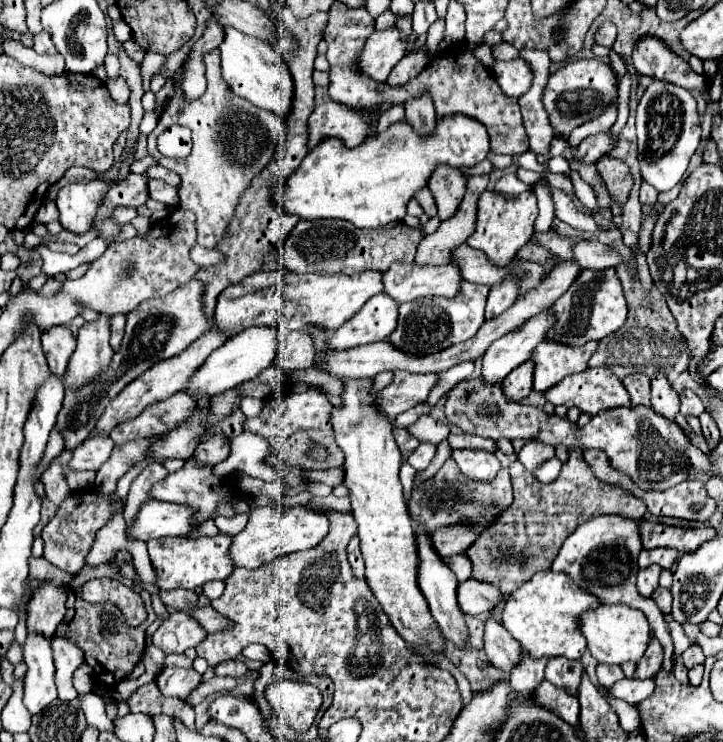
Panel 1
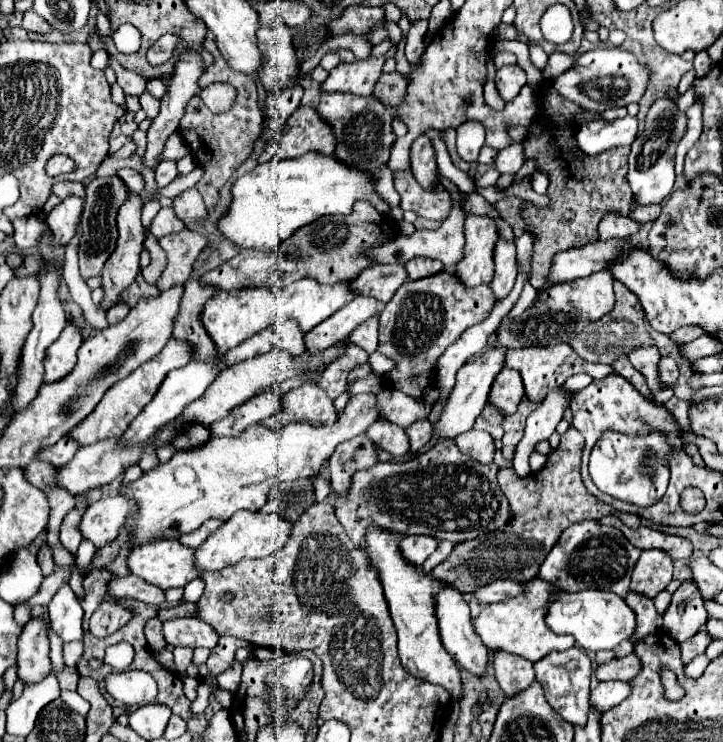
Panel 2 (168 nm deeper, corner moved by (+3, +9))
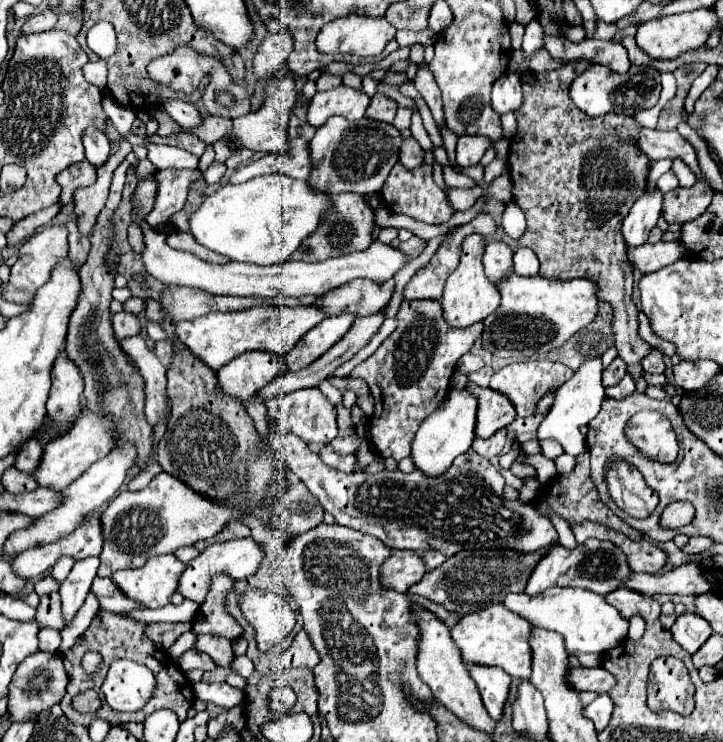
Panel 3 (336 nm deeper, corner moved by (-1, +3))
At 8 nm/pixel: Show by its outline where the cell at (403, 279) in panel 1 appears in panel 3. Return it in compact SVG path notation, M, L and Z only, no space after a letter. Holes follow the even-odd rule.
M353 280L343 288L335 288L323 296L319 296L313 306L323 308L327 316L333 314L357 314L357 316L371 316L385 308L391 300L393 280L385 284L377 284L371 280Z

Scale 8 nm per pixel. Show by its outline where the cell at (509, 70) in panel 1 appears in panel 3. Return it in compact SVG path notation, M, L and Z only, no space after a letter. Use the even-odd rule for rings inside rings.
M507 72L493 84L493 98L491 106L497 114L515 112L523 104L523 90L519 74Z

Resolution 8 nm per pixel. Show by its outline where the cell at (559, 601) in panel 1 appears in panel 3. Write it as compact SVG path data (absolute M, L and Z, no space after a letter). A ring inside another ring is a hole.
M495 604L479 612L467 614L451 630L451 638L459 646L465 664L497 666L503 668L509 676L521 680L527 680L531 676L531 648L527 642L529 634L531 634L531 624L519 614L509 614L509 610L503 604Z

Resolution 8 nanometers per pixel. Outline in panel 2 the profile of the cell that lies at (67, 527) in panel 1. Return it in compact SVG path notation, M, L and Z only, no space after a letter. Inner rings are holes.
M45 542L43 546L39 546L39 552L37 552L37 562L39 562L39 566L41 566L41 570L43 570L43 574L47 576L47 574L51 574L53 572L53 548Z

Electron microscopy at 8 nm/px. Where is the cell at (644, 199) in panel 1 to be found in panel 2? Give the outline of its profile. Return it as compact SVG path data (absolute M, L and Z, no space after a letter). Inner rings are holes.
M653 204L653 206L637 206L637 208L631 210L629 218L633 218L635 222L653 222L659 214L661 214L661 204Z

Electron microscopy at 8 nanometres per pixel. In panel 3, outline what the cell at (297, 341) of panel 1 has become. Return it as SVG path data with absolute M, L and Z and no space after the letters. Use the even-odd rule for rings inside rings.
M245 352L217 370L217 384L223 394L247 402L263 384L269 384L277 374L283 374L283 356L267 352Z

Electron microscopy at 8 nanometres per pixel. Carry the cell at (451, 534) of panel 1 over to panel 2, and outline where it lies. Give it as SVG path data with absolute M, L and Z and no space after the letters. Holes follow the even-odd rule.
M405 536L401 540L401 552L411 564L421 566L437 550L439 544L441 540L431 536Z

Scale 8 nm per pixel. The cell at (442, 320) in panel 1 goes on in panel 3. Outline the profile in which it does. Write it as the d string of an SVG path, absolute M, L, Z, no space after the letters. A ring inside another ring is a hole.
M405 300L397 318L397 330L373 356L353 370L353 376L363 378L375 398L375 412L367 420L373 448L379 456L391 456L399 462L411 454L411 440L423 418L445 400L443 394L449 390L449 378L455 372L455 364L481 336L483 322L463 330L451 328L443 320L441 304L437 300Z

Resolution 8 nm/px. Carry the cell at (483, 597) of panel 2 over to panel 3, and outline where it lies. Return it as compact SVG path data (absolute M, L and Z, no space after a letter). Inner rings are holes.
M549 588L547 592L539 596L527 596L527 594L507 594L503 600L503 606L513 610L515 614L523 616L531 624L557 632L565 640L567 650L575 652L597 652L603 654L609 648L615 648L619 640L627 638L629 622L621 618L621 614L605 602L603 596L591 592L591 590L579 590L579 588Z

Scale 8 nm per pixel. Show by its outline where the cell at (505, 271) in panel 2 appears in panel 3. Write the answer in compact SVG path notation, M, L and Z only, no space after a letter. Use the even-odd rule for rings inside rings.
M489 242L483 254L483 268L485 276L491 282L499 282L513 274L513 252L505 242Z

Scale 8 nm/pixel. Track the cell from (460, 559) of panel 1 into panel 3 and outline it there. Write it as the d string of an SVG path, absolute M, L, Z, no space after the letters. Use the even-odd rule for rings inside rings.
M421 552L421 558L423 558L423 562L425 562L425 568L427 568L427 570L441 566L441 564L447 560L447 556L445 556L445 554L441 554L441 552Z

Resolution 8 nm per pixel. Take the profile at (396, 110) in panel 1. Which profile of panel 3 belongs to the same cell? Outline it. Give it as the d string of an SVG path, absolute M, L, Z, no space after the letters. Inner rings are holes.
M398 107L396 117L393 121L393 125L398 130L403 130L410 127L412 111L408 108Z

